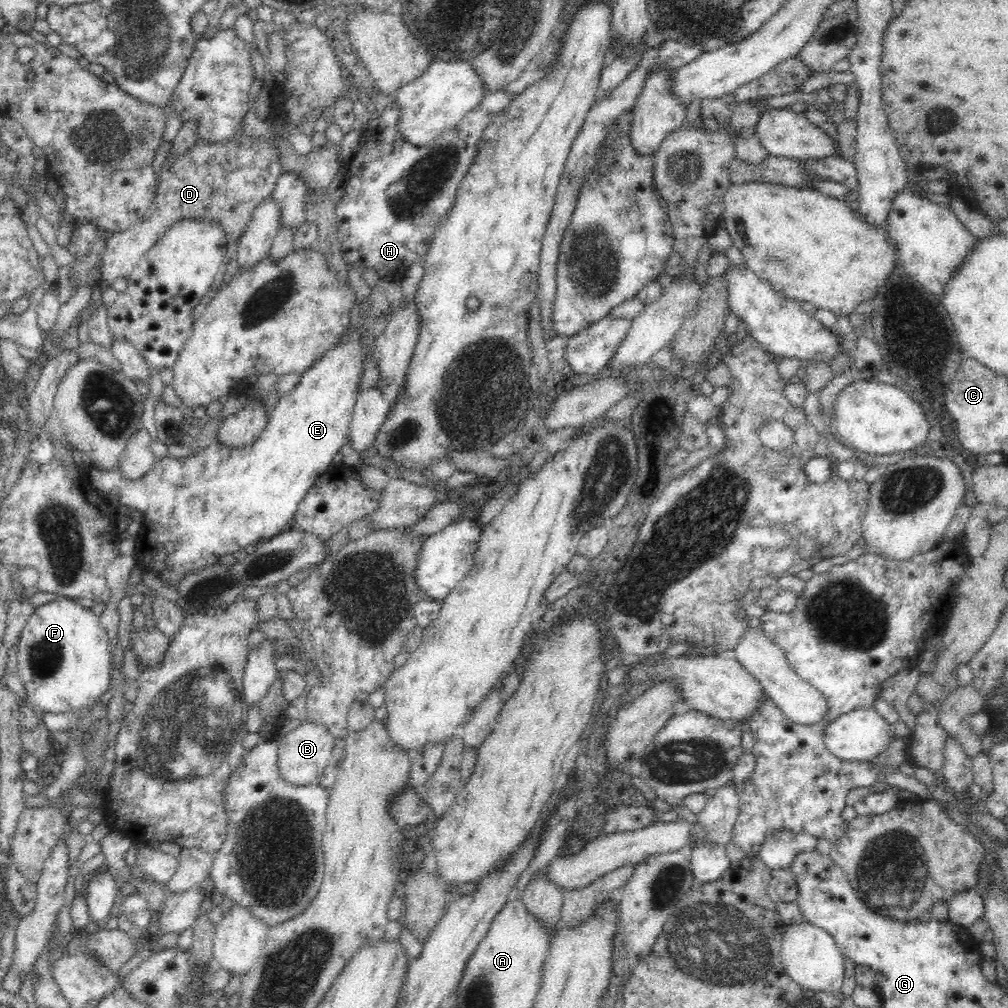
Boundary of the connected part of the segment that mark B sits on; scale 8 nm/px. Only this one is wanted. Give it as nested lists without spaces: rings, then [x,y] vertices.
[[[302,721],[294,730],[278,738],[278,766],[283,780],[296,785],[316,785],[322,770],[333,762],[335,738],[326,725],[316,721]]]

